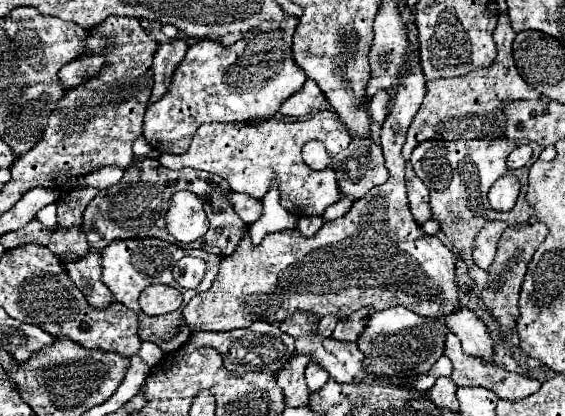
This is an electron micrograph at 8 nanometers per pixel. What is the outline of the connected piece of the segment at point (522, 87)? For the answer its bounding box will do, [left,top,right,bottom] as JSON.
[402,17,540,225]

